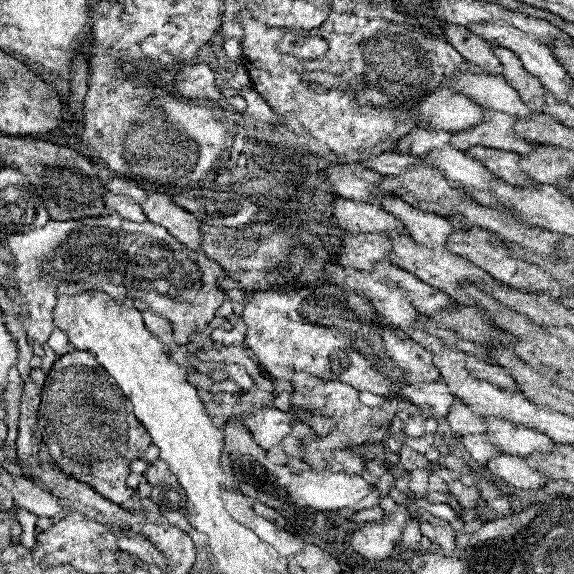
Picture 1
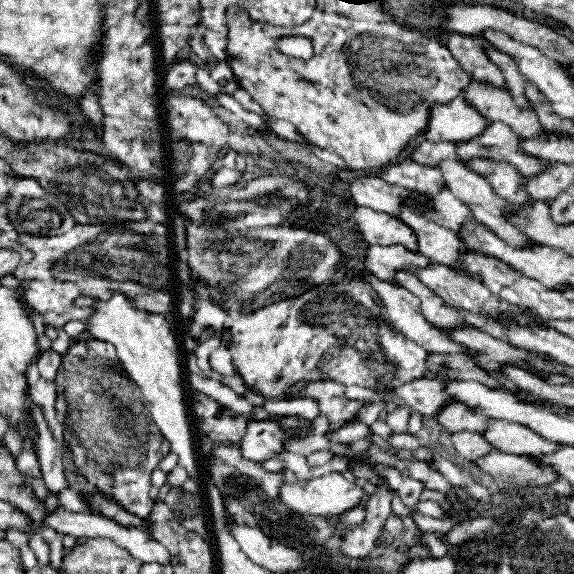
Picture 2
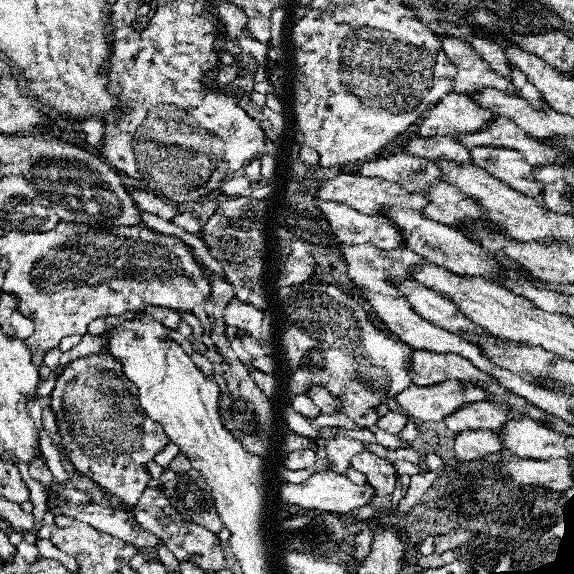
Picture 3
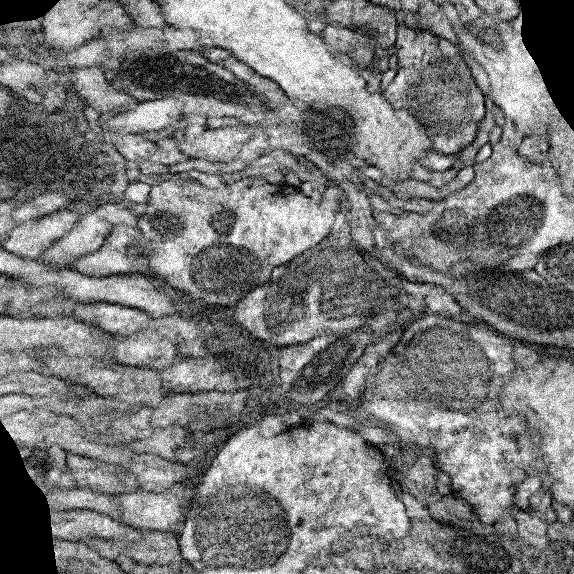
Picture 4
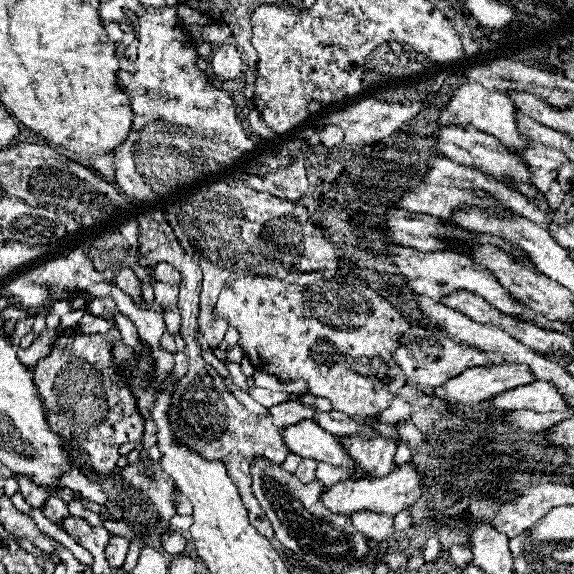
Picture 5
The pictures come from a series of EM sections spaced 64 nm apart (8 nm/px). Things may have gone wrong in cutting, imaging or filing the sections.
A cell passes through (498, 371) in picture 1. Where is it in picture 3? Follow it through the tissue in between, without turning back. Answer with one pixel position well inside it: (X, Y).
(430, 369)

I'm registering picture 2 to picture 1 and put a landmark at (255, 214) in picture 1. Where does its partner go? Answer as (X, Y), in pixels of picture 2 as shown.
(262, 217)

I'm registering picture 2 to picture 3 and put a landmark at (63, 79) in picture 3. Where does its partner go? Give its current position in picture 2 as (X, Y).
(60, 82)

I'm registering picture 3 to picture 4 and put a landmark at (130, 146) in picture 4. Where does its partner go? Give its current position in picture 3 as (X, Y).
(377, 471)

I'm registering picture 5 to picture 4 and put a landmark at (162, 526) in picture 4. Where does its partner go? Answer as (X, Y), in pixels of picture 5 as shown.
(468, 85)

